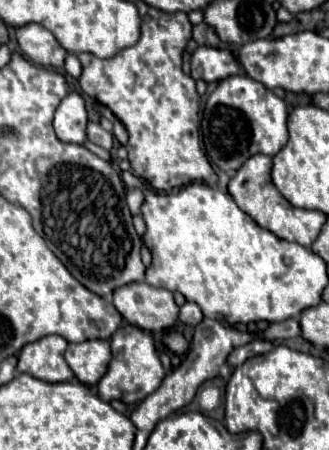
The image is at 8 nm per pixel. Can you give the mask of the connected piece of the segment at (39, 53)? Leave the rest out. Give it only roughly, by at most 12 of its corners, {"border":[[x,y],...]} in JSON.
{"border":[[42,25],[16,29],[30,61],[64,67],[68,51]]}

